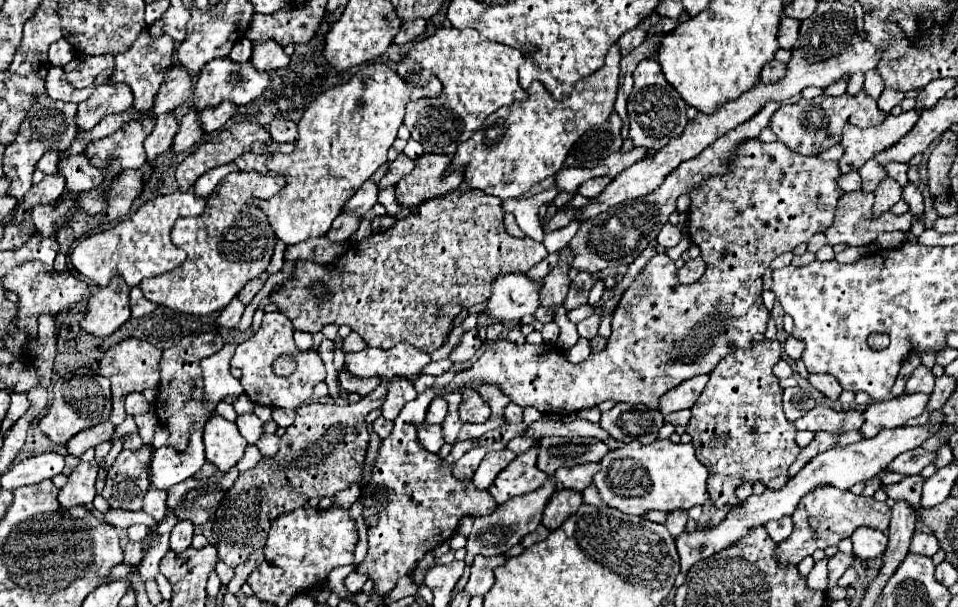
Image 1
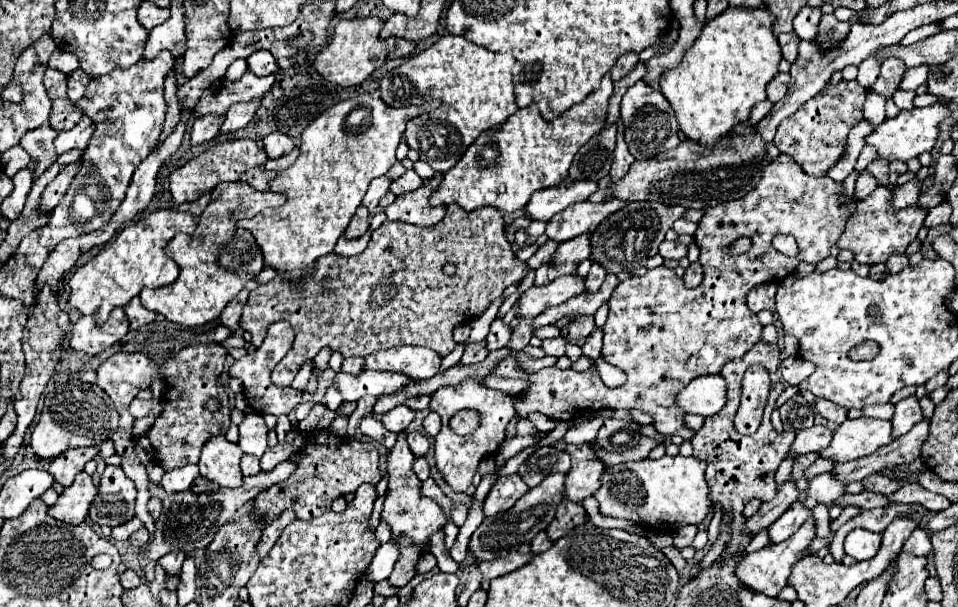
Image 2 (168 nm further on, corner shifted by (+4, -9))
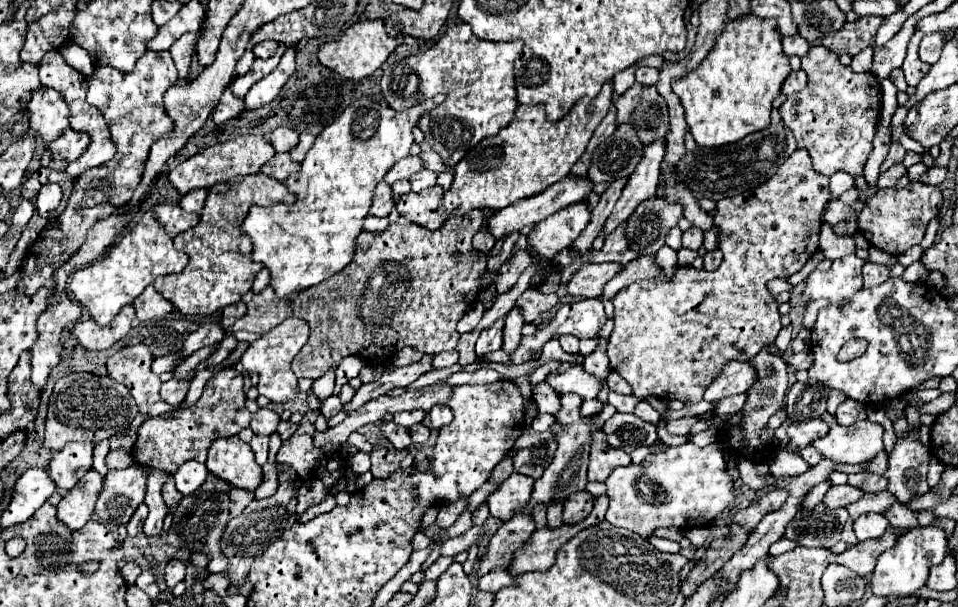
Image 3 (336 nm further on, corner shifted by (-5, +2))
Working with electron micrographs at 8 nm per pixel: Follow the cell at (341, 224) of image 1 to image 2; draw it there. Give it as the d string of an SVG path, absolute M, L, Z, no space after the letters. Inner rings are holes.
M361 206L361 208L357 208L357 212L355 212L355 216L353 216L351 224L349 224L349 228L345 230L345 236L347 238L359 238L367 230L369 230L369 212L367 212L365 206Z

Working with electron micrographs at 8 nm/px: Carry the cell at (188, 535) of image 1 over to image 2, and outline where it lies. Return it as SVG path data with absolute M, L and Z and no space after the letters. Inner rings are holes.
M171 552L171 554L161 556L159 566L165 570L165 574L179 576L179 574L181 574L181 564L183 564L183 560L185 560L185 554L183 554L183 552Z

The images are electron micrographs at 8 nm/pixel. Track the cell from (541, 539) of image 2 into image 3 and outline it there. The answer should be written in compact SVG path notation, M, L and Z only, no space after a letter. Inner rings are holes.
M552 503L548 507L548 527L550 529L556 529L562 525L562 503Z

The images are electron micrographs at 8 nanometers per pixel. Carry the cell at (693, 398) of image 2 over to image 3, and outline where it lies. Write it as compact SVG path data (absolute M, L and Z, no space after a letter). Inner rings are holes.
M728 361L722 367L722 375L718 375L704 393L706 401L720 401L736 393L746 393L752 383L756 381L756 371L750 367L750 363L742 361Z

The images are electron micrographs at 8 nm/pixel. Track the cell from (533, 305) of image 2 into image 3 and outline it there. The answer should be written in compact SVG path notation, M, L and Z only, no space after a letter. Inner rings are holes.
M584 263L566 283L572 297L598 297L606 281L622 269L620 263Z

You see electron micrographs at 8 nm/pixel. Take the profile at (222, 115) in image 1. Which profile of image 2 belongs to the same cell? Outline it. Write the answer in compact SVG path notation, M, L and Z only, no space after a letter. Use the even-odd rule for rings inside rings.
M253 98L249 102L233 104L233 108L229 108L229 112L225 116L221 132L235 132L239 128L245 128L253 120L259 106L261 106L261 98Z

